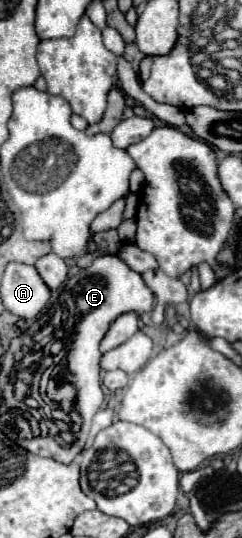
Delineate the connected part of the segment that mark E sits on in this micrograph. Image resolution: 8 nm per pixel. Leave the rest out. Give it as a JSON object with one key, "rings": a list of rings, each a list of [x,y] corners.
{"rings":[[[107,253],[101,257],[95,257],[95,261],[81,269],[77,275],[69,277],[67,283],[63,283],[63,289],[57,297],[57,301],[37,319],[37,323],[31,327],[31,333],[41,329],[45,323],[53,321],[55,317],[65,317],[65,325],[69,325],[69,351],[67,351],[67,363],[63,377],[67,379],[69,385],[77,389],[75,395],[75,411],[83,419],[81,427],[81,439],[77,439],[71,445],[57,445],[53,437],[33,437],[27,441],[19,441],[19,445],[39,457],[49,457],[59,463],[71,463],[85,447],[85,431],[91,425],[93,415],[99,411],[103,403],[103,391],[101,391],[101,369],[99,369],[99,341],[107,333],[111,321],[119,317],[119,313],[135,311],[135,313],[145,313],[151,311],[155,305],[155,295],[153,291],[145,285],[143,277],[133,271],[119,255]]]}

